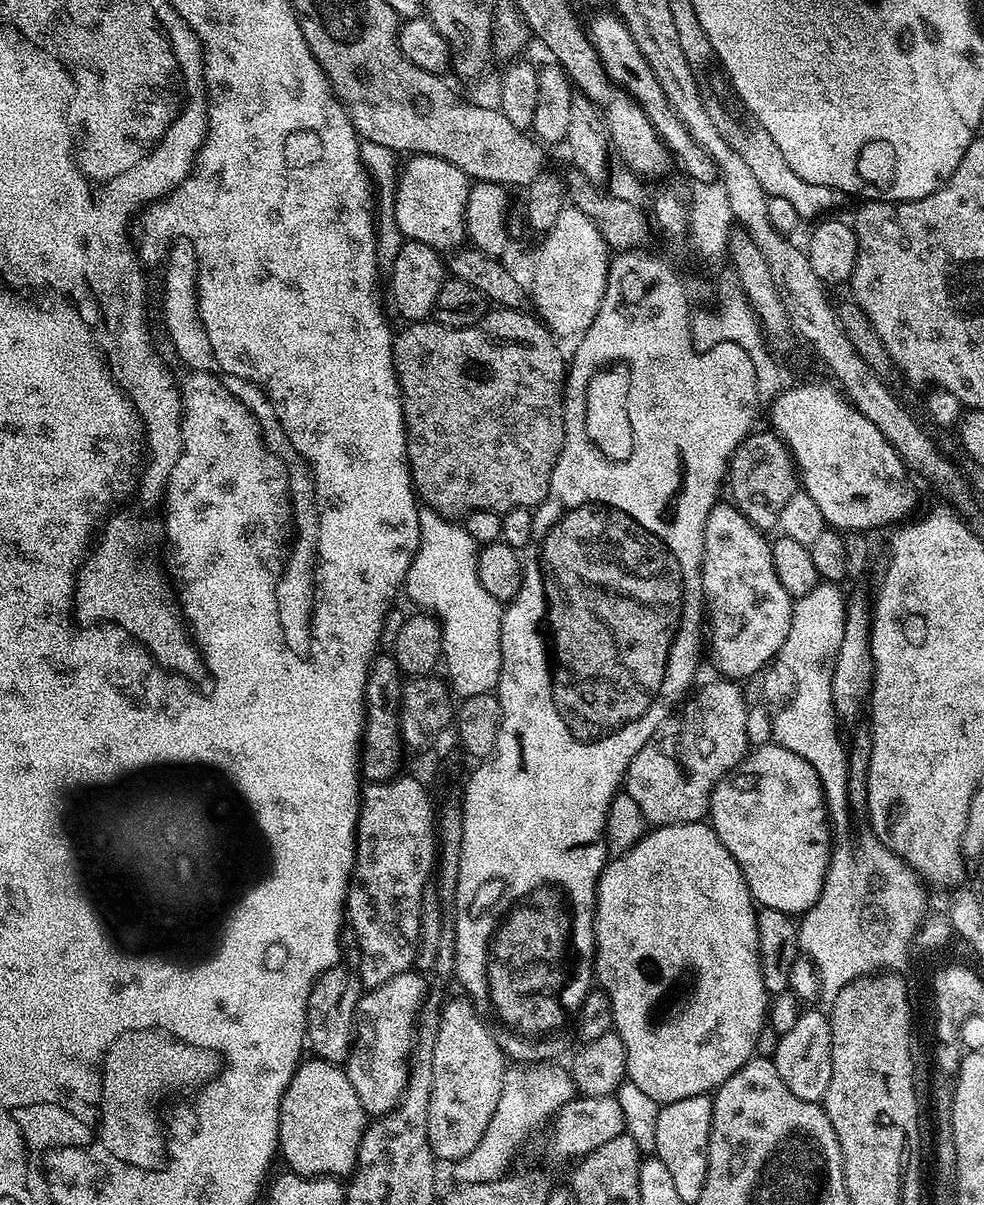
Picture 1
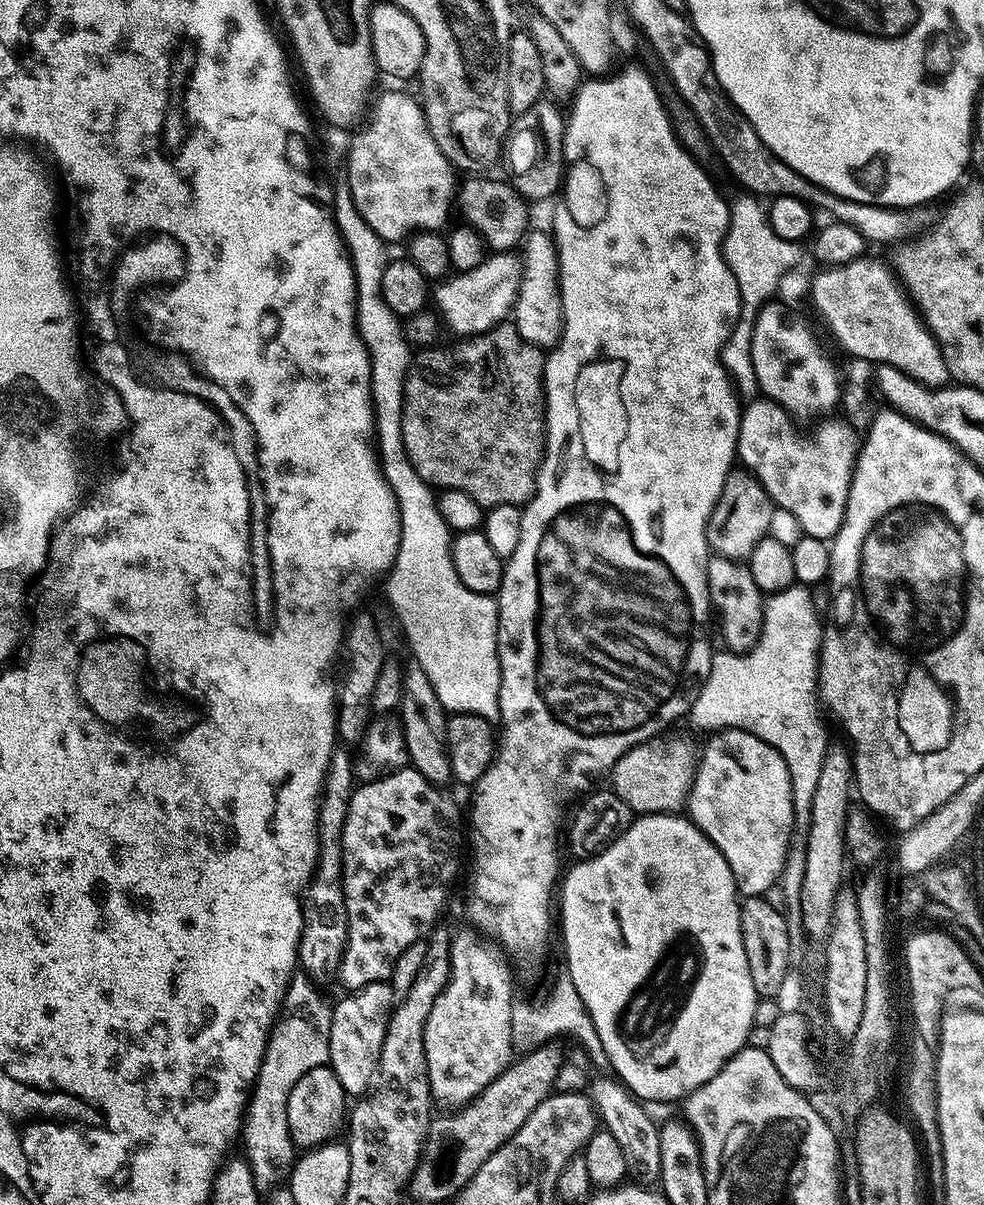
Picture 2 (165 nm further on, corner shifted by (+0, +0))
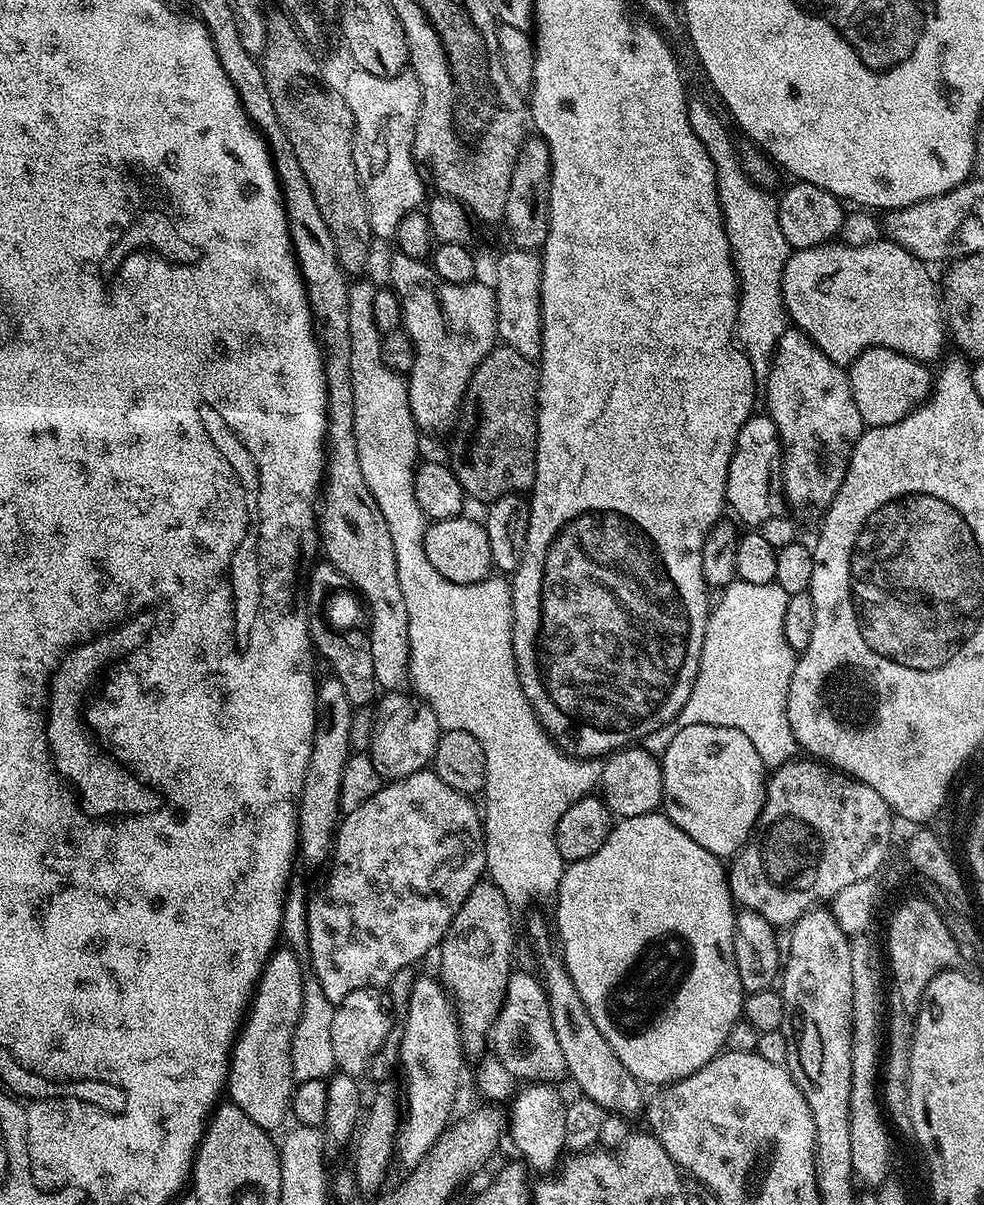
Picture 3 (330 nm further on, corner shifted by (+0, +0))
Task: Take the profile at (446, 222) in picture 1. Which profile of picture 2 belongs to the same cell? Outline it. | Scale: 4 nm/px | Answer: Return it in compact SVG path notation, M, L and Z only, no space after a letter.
M388 92L385 96L379 96L375 97L374 109L370 114L372 122L366 128L361 127L355 133L356 137L351 137L347 149L347 183L354 206L369 224L370 230L374 230L374 234L381 236L385 242L403 241L418 232L443 229L443 224L448 220L448 211L454 208L454 197L458 192L457 173L442 154L438 142L434 142L417 97L415 100L404 92Z

